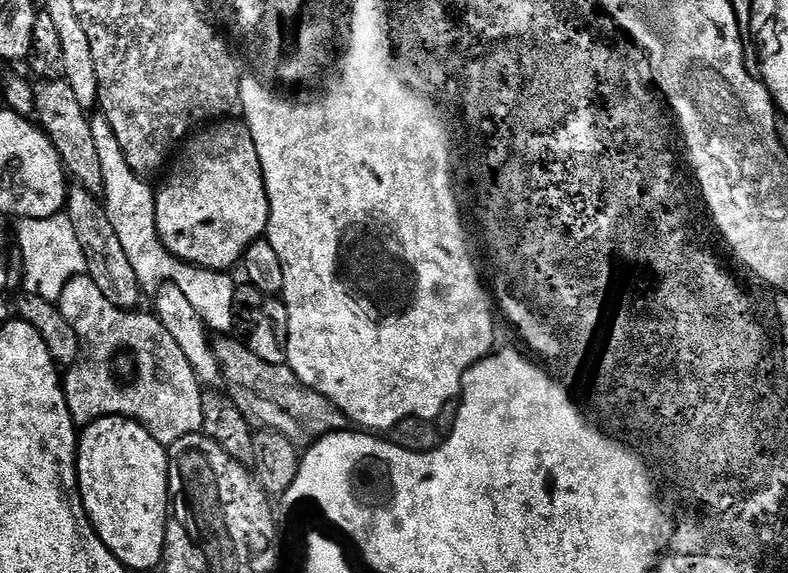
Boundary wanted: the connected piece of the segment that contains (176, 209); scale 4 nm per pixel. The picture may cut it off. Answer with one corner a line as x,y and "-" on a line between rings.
213,123
195,133
196,141
185,150
176,173
156,192
156,234
165,250
182,262
215,272
237,267
249,246
268,231
268,195
254,138
247,124
224,123

